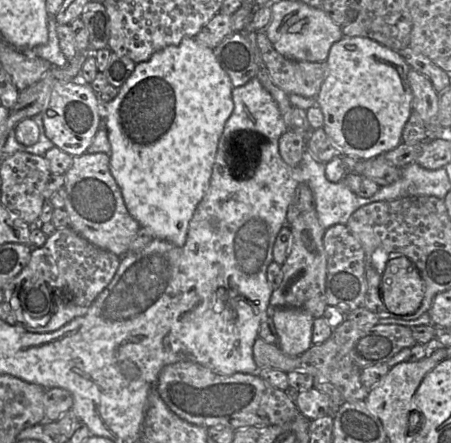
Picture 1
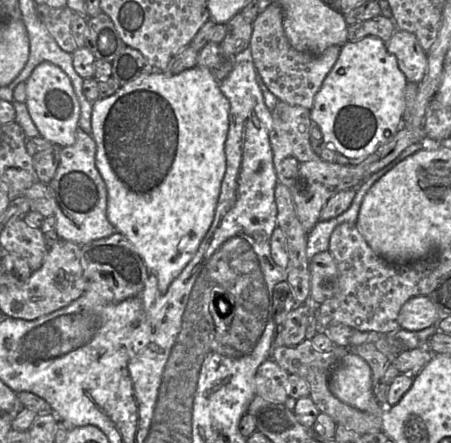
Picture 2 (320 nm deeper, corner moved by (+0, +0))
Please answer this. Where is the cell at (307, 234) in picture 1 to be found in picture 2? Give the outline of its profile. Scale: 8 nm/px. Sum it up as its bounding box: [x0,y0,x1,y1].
[269,101,362,233]

